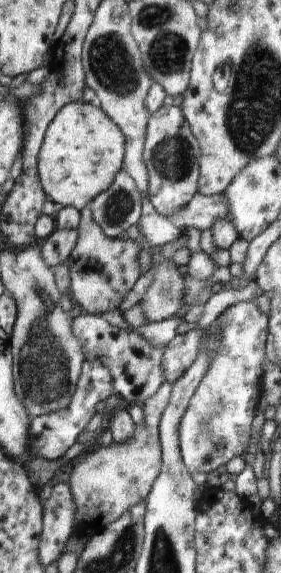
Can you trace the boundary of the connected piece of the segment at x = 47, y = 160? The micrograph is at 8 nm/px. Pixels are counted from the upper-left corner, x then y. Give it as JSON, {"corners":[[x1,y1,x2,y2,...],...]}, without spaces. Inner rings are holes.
{"corners":[[97,103,65,104,48,125,37,156,38,176,47,200,81,211,123,168,125,142,123,132]]}

